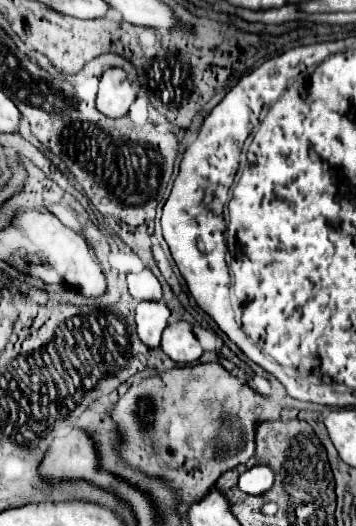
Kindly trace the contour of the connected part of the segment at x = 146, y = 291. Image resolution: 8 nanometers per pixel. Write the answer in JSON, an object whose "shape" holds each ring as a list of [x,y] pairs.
{"shape":[[[143,268],[137,274],[127,274],[127,284],[129,284],[129,294],[137,300],[161,300],[161,284],[155,278],[155,274],[149,268]]]}

